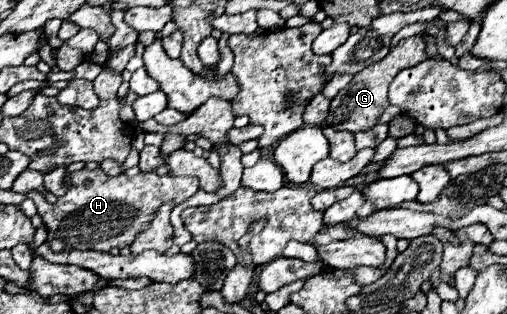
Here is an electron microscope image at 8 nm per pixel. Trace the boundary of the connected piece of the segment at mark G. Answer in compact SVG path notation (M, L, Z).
M421 34L405 38L395 48L391 48L391 52L381 62L375 62L375 64L367 66L365 70L357 72L353 76L353 80L331 100L331 108L329 108L325 126L331 126L333 130L349 130L349 132L361 132L361 130L373 128L377 124L377 118L389 106L389 100L387 100L389 84L403 68L411 68L411 66L417 66L419 62L423 62L427 58L425 48L427 48L427 44Z

